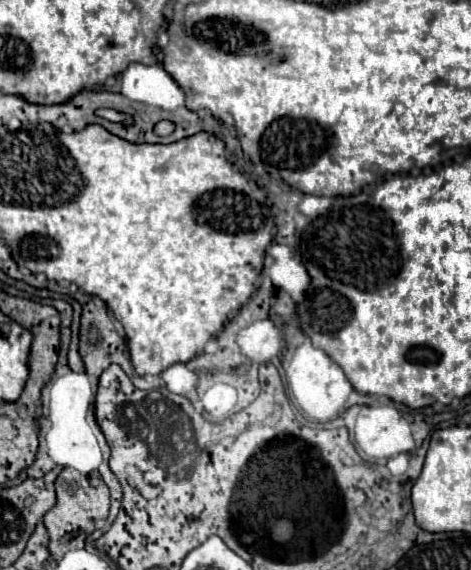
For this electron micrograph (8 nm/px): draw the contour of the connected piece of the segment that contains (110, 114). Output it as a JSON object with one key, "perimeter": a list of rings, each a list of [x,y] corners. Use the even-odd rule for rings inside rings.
{"perimeter":[[[96,109],[96,115],[98,117],[104,117],[112,123],[120,123],[120,125],[132,125],[132,115],[128,113],[122,113],[122,111],[116,111],[116,109]]]}

